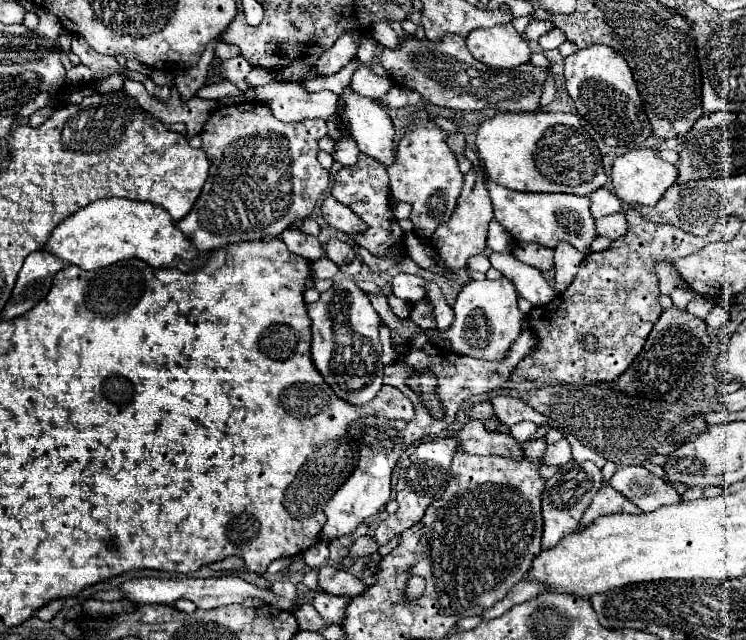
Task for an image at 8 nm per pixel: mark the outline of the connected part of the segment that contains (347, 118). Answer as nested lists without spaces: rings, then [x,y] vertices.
[[[346,88],[342,92],[340,100],[338,100],[338,112],[340,112],[342,120],[346,122],[346,128],[348,128],[350,136],[356,140],[356,144],[358,144],[358,148],[360,148],[362,154],[378,160],[386,168],[394,164],[394,160],[396,160],[396,154],[394,154],[394,148],[392,148],[394,126],[392,126],[390,116],[386,114],[386,110],[376,100],[364,98],[360,94],[354,94],[350,88]]]

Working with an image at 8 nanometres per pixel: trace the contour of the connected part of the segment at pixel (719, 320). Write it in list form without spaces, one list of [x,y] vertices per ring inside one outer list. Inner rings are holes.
[[[716,304],[716,306],[712,308],[712,312],[708,314],[708,318],[706,318],[706,324],[708,324],[708,330],[714,330],[714,328],[720,328],[722,324],[726,324],[728,320],[730,320],[728,310],[726,310],[724,306]]]

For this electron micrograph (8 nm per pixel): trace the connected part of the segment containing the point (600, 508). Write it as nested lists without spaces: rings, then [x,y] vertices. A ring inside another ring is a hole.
[[[602,486],[600,492],[594,496],[592,504],[588,506],[588,510],[584,512],[580,526],[586,528],[586,526],[590,526],[598,516],[616,514],[616,512],[640,514],[640,508],[638,508],[636,504],[632,504],[626,496],[622,496],[620,492],[616,492],[612,486]]]

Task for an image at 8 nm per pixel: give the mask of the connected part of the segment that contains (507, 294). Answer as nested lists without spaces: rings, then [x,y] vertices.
[[[474,280],[464,286],[454,304],[454,322],[448,330],[428,330],[428,340],[446,340],[450,350],[480,360],[504,360],[510,346],[524,332],[524,314],[518,310],[518,294],[508,280]]]

